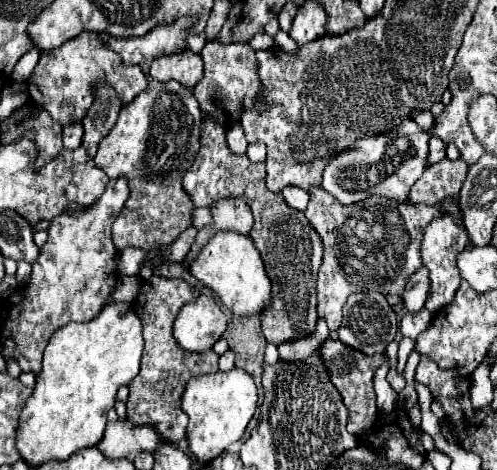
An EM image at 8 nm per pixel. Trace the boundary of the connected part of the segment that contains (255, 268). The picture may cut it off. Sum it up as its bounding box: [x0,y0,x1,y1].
[190,232,272,316]

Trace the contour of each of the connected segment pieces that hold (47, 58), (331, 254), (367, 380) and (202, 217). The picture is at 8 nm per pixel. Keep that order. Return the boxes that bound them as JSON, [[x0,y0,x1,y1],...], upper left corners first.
[[28,34,148,126],[306,190,464,330],[318,338,386,436],[192,208,212,228]]

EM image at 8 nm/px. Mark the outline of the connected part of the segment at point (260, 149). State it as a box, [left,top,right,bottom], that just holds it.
[248,144,266,162]

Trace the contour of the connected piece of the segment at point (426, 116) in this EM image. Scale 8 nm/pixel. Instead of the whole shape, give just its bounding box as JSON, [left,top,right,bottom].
[412,112,436,132]

